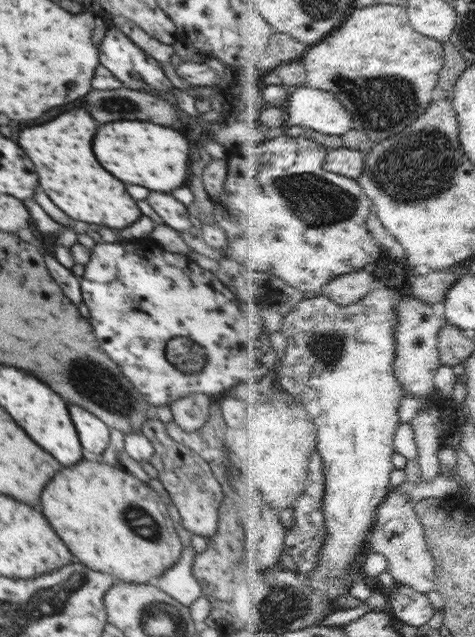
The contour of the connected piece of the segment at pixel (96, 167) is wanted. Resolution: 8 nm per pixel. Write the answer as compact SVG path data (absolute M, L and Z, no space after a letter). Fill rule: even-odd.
M82 109L68 111L54 121L20 131L18 145L34 161L44 193L68 217L76 221L90 221L112 229L124 229L140 217L136 201L126 193L124 183L112 177L92 153L92 139L96 135L96 121Z

